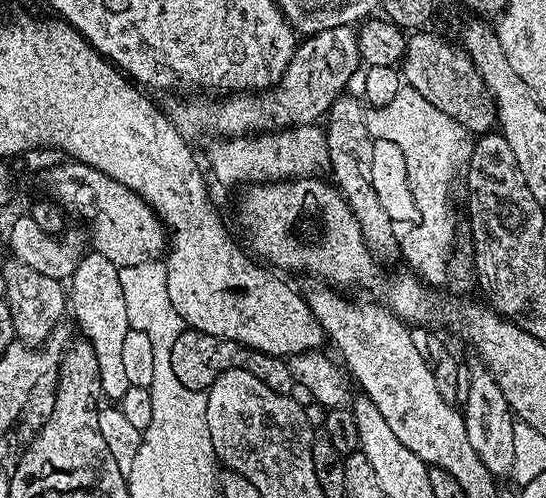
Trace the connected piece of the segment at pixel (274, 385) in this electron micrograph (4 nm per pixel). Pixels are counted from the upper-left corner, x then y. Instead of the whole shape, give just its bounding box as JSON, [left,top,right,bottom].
[172,328,296,395]

